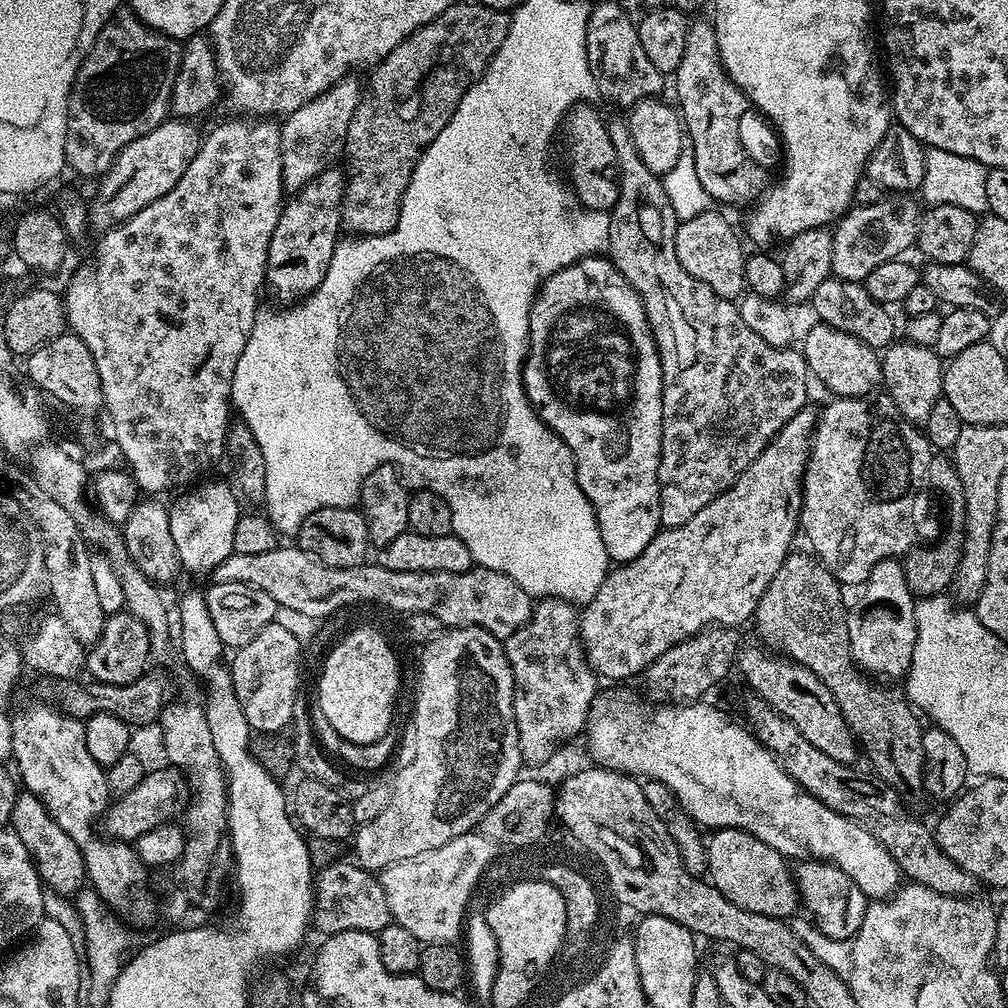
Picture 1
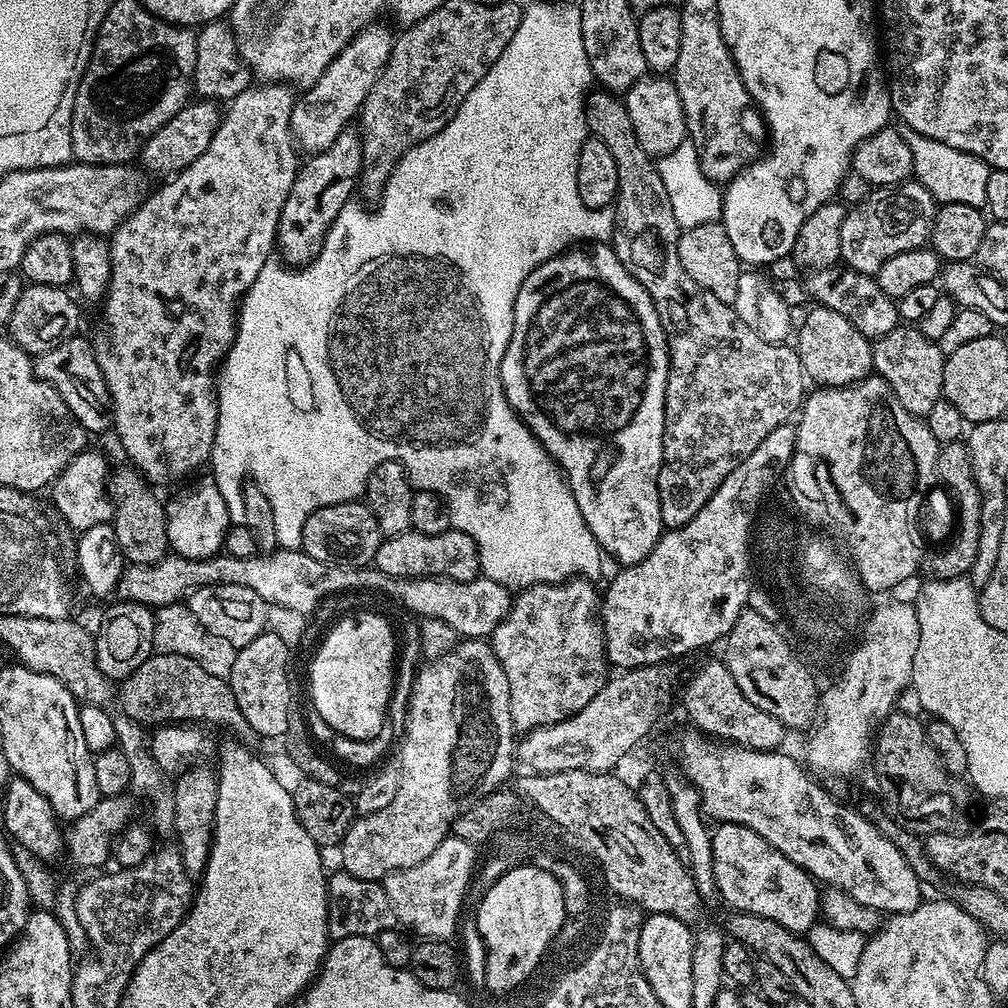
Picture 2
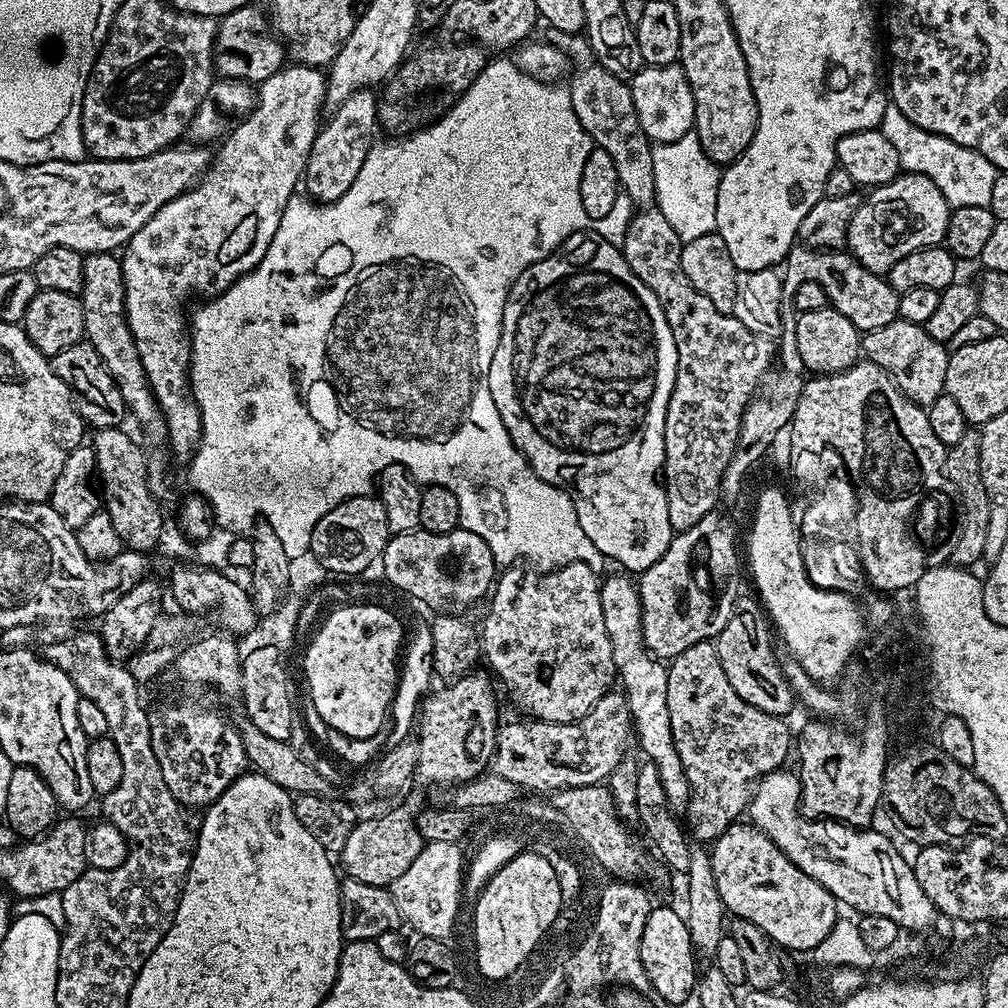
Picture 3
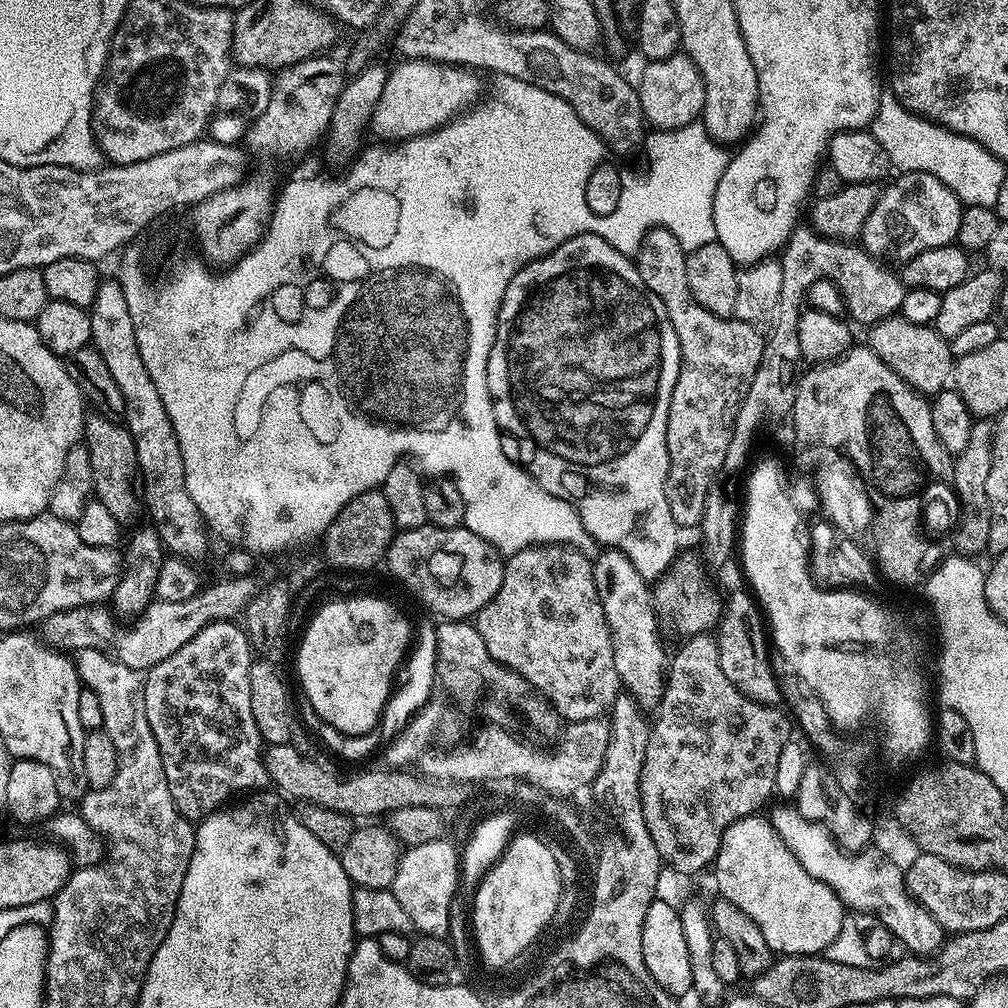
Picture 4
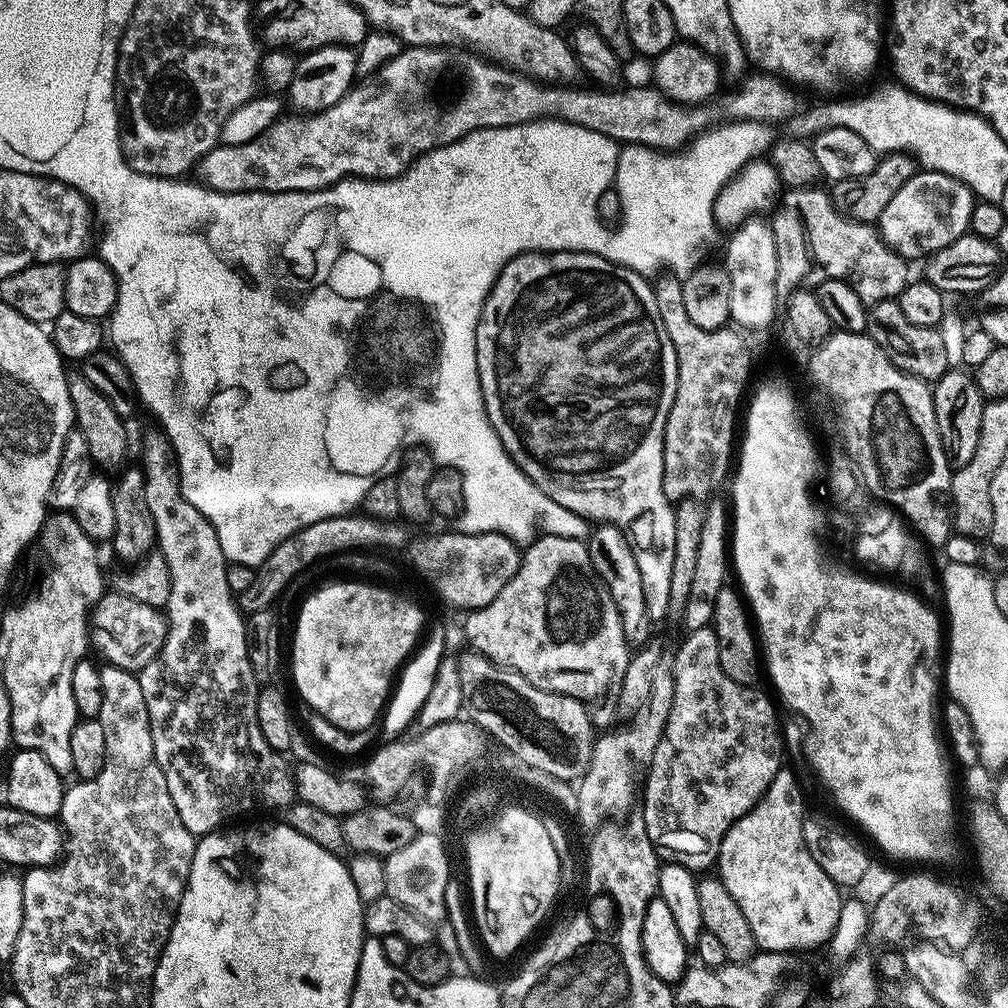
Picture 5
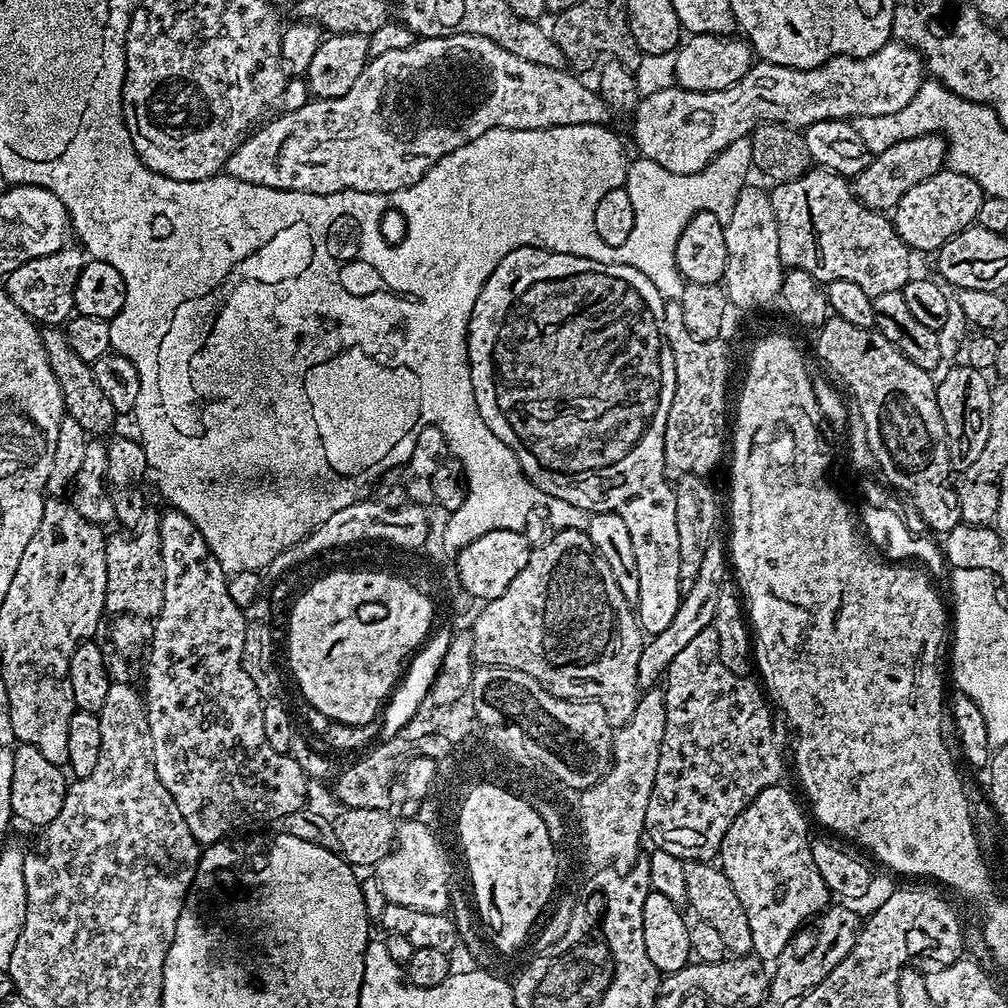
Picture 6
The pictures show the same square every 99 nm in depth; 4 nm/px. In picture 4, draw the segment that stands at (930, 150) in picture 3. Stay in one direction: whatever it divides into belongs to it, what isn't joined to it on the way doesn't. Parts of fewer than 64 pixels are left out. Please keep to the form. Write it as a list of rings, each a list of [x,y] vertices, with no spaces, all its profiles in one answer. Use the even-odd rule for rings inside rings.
[[[881,95],[876,117],[872,119],[870,131],[888,156],[888,163],[901,173],[925,172],[934,174],[959,198],[964,206],[986,206],[995,208],[998,189],[1006,179],[1006,166],[990,150],[976,140],[952,132],[924,116],[916,116],[894,95]]]

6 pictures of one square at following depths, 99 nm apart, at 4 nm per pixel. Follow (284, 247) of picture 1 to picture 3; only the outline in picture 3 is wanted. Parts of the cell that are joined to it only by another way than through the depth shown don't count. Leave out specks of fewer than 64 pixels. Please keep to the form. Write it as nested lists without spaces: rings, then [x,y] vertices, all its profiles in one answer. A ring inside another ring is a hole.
[[[360,89],[346,98],[346,101],[333,109],[330,120],[321,125],[316,133],[315,142],[312,143],[308,153],[307,166],[305,168],[304,187],[305,193],[316,200],[317,203],[332,203],[337,201],[354,184],[354,179],[362,170],[366,160],[366,154],[374,143],[374,130],[378,128],[378,98],[371,89]]]

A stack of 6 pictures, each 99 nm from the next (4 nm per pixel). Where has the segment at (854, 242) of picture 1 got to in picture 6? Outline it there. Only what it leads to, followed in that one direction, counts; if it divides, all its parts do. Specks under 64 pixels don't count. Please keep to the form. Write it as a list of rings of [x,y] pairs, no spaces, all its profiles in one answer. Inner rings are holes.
[[[942,170],[926,182],[918,182],[902,194],[896,203],[890,219],[896,225],[896,232],[909,249],[917,253],[935,253],[950,238],[954,238],[963,228],[969,227],[978,214],[978,206],[982,206],[985,195],[974,182],[974,178],[966,178],[966,174],[958,174],[951,170]]]

